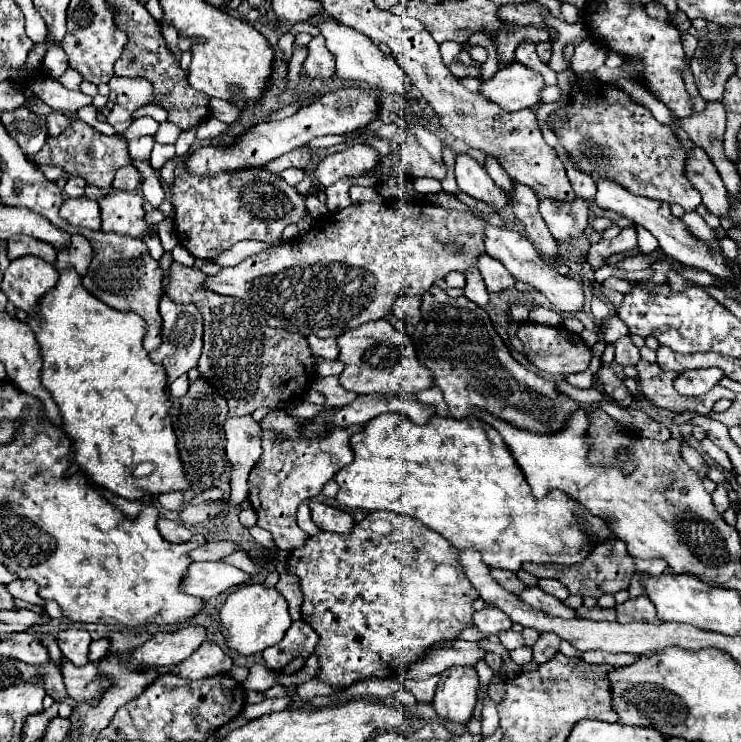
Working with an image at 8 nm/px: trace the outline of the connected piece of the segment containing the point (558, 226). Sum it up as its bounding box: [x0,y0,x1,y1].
[540,198,588,244]

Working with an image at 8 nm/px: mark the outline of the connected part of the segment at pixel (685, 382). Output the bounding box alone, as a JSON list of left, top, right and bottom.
[674,368,724,396]

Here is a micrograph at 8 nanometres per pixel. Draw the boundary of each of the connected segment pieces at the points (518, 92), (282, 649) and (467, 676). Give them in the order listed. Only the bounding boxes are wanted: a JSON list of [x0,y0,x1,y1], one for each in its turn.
[[480,62,544,112],[262,620,318,674],[432,666,478,724]]

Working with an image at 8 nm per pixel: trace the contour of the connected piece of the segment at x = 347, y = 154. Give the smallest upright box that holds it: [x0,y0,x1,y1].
[314,144,380,188]

